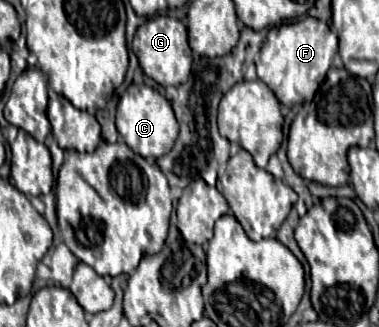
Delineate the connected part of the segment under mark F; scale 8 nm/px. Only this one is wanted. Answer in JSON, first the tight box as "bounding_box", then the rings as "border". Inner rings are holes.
{"bounding_box":[256,17,338,107],"border":[[[306,17],[292,23],[282,23],[268,31],[260,59],[256,63],[257,76],[274,91],[278,101],[286,107],[310,101],[326,77],[334,55],[338,53],[338,37],[327,23]]]}

